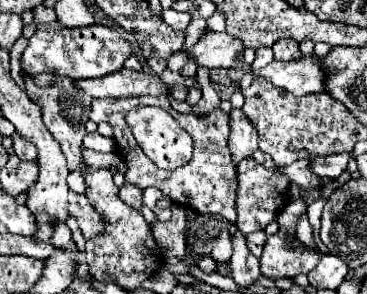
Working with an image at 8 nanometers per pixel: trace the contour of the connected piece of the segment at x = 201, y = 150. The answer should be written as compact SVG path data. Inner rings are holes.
M123 97L123 99L93 99L91 109L89 109L89 119L93 123L107 121L113 131L115 131L115 143L117 151L127 163L127 173L125 179L129 183L139 185L141 189L147 187L157 187L161 189L167 197L171 197L175 203L193 209L197 213L209 213L209 215L221 215L229 223L237 221L237 211L235 211L235 191L237 191L237 169L233 167L231 153L227 149L227 137L229 137L229 115L223 113L221 109L211 111L209 115L183 115L177 113L169 105L169 97ZM137 105L157 105L173 115L173 119L187 129L187 133L193 139L193 157L189 163L183 167L177 167L175 171L161 171L141 149L135 145L135 139L131 137L127 125L125 125L125 113Z

